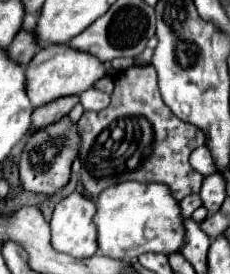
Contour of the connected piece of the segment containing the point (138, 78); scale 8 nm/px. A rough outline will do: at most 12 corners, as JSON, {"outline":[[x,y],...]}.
{"outline":[[153,65],[115,77],[85,111],[81,181],[91,197],[123,181],[167,183],[181,201],[203,175],[203,131],[163,103]]}

